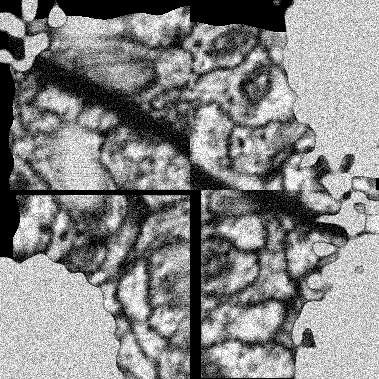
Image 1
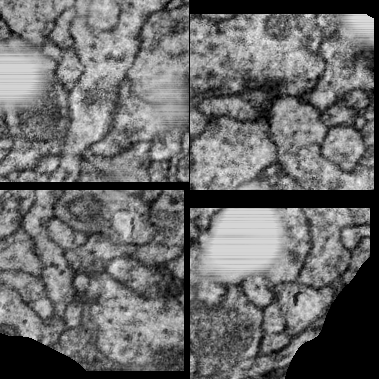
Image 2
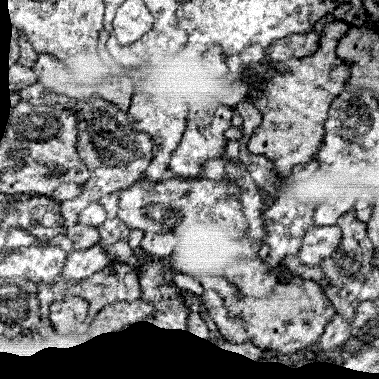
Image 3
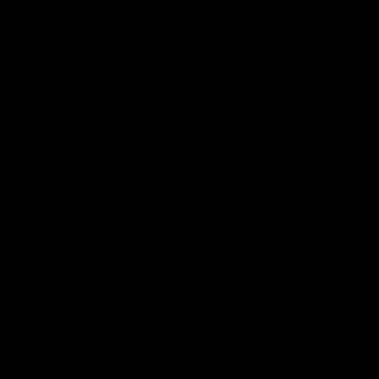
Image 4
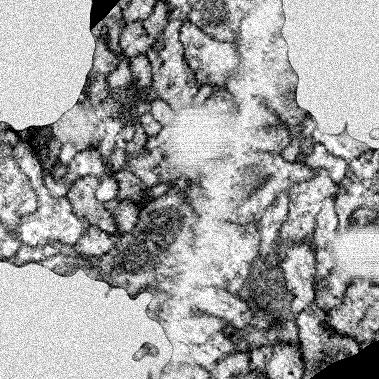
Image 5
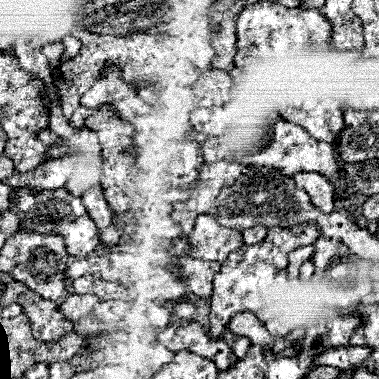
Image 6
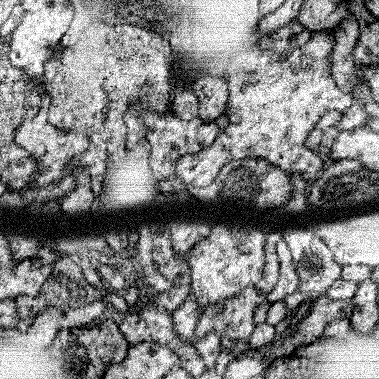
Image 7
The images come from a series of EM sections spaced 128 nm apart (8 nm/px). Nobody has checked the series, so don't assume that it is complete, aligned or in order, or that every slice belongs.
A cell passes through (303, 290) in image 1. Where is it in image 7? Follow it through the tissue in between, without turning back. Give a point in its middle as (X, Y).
(315, 260)

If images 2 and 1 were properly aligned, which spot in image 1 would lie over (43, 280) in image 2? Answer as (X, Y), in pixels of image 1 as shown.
(141, 375)

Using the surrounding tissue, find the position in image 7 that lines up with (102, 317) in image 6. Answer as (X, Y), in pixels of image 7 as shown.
(75, 252)

